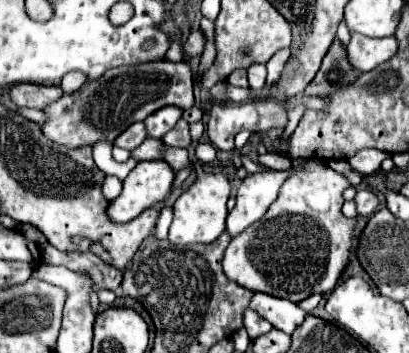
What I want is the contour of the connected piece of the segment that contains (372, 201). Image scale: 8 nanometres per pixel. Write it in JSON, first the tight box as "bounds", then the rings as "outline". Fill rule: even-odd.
{"bounds":[353,187,379,217],"outline":[[[359,187],[353,201],[355,201],[357,213],[359,213],[359,215],[365,215],[365,217],[369,217],[371,213],[375,213],[375,209],[377,209],[377,205],[379,205],[377,195],[375,195],[371,189],[367,189],[367,187]]]}

